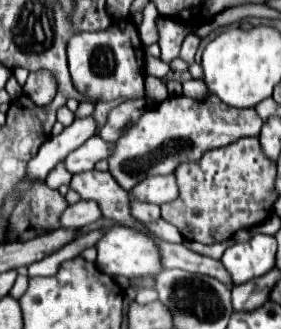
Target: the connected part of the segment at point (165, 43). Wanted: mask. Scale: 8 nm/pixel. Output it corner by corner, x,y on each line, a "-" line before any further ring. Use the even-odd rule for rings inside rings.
160,18
158,20
158,34
162,36
162,60
170,62
178,56
184,38
190,34
190,26
176,20
176,18

